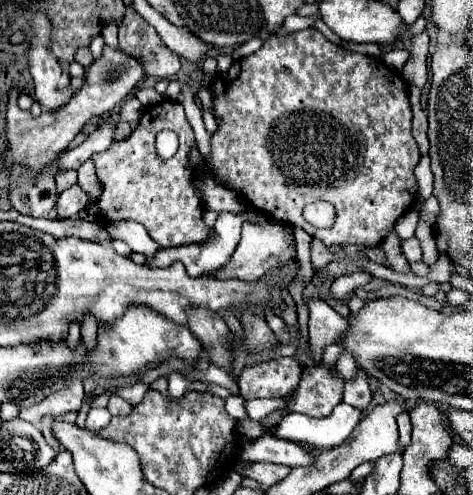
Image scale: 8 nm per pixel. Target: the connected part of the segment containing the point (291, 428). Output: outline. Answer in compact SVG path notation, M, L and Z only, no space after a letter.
M346 403L336 405L332 415L324 419L290 413L282 417L282 421L274 427L274 435L278 439L314 445L318 451L334 449L350 437L350 433L362 421L362 417L364 417L362 409L356 409Z

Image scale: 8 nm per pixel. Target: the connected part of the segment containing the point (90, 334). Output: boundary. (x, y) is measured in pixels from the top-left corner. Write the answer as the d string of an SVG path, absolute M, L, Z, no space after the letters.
M86 313L82 319L82 339L86 341L88 347L92 347L94 339L96 339L96 331L98 331L98 321L92 313Z

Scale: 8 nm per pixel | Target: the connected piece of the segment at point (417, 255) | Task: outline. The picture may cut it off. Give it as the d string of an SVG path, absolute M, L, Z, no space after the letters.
M416 237L402 241L402 253L408 261L422 261L422 249L420 249L420 243Z

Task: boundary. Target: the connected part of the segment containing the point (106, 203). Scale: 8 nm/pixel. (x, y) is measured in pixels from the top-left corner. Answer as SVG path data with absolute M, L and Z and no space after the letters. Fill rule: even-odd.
M164 99L158 105L152 105L152 109L144 111L140 125L128 139L114 143L112 149L96 153L92 157L96 165L96 175L104 189L98 199L102 219L110 223L120 219L142 223L148 235L160 247L176 247L206 241L212 235L212 229L206 227L206 223L202 221L202 201L198 197L192 167L188 163L194 145L194 131L186 121L184 107L180 103ZM164 129L174 131L180 139L176 155L166 161L158 157L154 147L156 135Z

